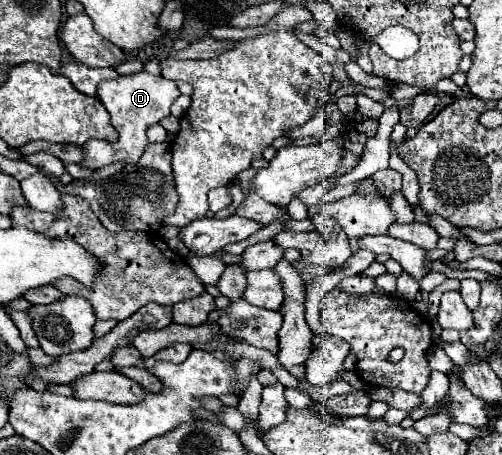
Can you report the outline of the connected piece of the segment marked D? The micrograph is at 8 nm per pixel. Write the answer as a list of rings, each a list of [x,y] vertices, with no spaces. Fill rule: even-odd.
[[[146,71],[134,73],[134,75],[120,75],[112,81],[102,81],[98,85],[98,99],[112,117],[112,125],[118,131],[118,141],[106,143],[106,141],[90,139],[86,145],[82,145],[84,159],[80,161],[80,165],[86,169],[92,169],[92,171],[96,171],[104,165],[112,165],[112,163],[134,165],[150,143],[146,129],[152,127],[154,123],[160,123],[164,117],[170,115],[170,105],[174,103],[174,99],[178,95],[180,95],[180,91],[174,81],[168,81],[162,75],[160,77],[150,75]]]

